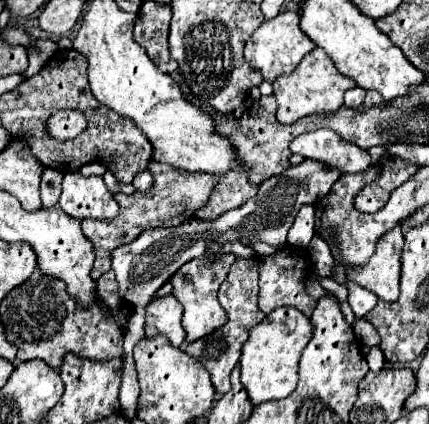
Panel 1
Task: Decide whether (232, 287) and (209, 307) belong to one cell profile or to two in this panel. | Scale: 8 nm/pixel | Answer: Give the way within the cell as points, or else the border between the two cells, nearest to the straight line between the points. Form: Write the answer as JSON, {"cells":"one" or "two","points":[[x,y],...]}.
{"cells":"two","points":[[185,345],[192,344],[195,340],[212,334],[227,323],[228,316],[226,310],[219,304],[218,291],[237,257]]}

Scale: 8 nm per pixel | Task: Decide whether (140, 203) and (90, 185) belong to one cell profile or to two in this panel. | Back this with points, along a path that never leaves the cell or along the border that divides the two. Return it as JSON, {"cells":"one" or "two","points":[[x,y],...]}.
{"cells":"two","points":[[81,221],[84,219],[115,219],[119,215],[119,205],[117,204],[116,200]]}

